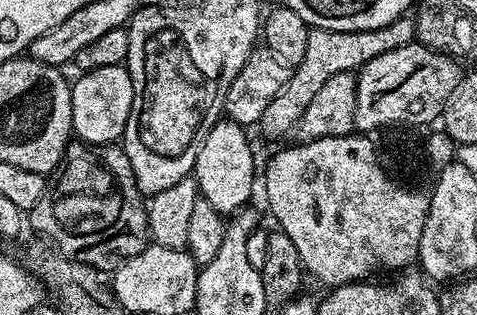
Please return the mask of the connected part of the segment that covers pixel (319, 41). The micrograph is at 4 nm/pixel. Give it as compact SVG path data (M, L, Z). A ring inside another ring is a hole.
M403 17L371 31L323 31L311 30L308 37L308 53L304 53L304 61L293 68L290 80L279 95L264 109L260 130L270 139L282 139L297 128L300 117L304 117L304 109L312 105L312 97L320 93L321 87L336 73L341 71L357 72L372 57L380 57L380 53L388 53L392 49L400 49L404 45L415 42L414 19Z

